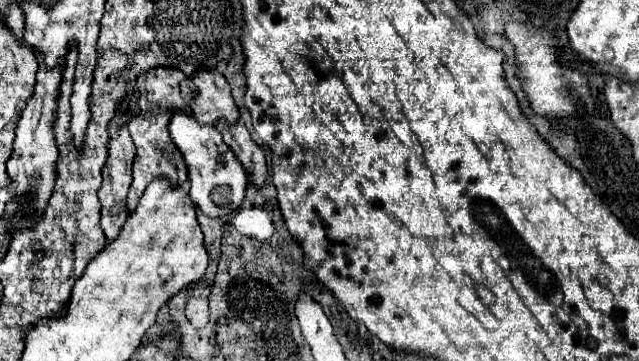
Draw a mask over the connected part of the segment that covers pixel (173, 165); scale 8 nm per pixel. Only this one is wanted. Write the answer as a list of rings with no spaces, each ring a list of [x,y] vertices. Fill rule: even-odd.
[[[165,67],[165,69],[149,69],[149,71],[141,73],[133,85],[137,101],[139,101],[139,113],[135,119],[129,119],[129,133],[131,133],[131,139],[133,139],[135,149],[137,149],[137,159],[133,163],[135,177],[133,177],[129,197],[127,197],[127,209],[129,211],[133,211],[137,207],[137,201],[141,199],[141,195],[143,195],[143,191],[151,179],[165,175],[175,185],[181,185],[187,179],[187,167],[183,163],[183,155],[175,147],[173,139],[169,137],[169,129],[167,129],[169,119],[175,111],[173,103],[177,103],[177,109],[191,113],[191,107],[185,103],[185,99],[181,97],[181,89],[179,89],[183,79],[187,79],[185,73],[181,73],[179,69],[167,69]]]

